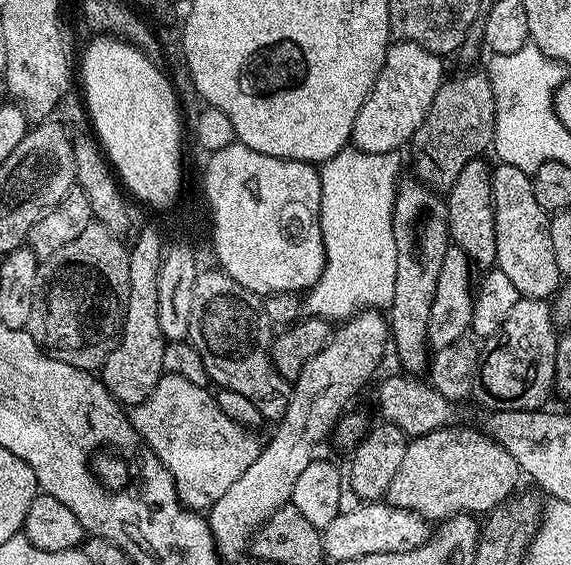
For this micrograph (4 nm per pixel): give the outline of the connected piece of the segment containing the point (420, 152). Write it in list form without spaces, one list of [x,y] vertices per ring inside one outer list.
[[[485,71],[462,72],[459,76],[443,79],[436,98],[432,98],[432,106],[424,118],[424,122],[410,139],[408,151],[410,160],[414,163],[413,175],[421,180],[427,188],[433,188],[439,194],[449,193],[452,182],[468,166],[468,162],[483,155],[482,151],[489,149],[494,142],[494,95],[490,86],[490,78]]]

